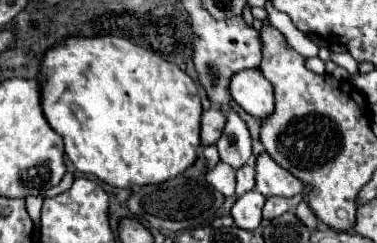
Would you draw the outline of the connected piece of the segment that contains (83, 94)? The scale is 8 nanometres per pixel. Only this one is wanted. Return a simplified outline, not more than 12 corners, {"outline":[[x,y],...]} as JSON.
{"outline":[[114,35],[42,57],[82,173],[164,183],[200,149],[198,85]]}

